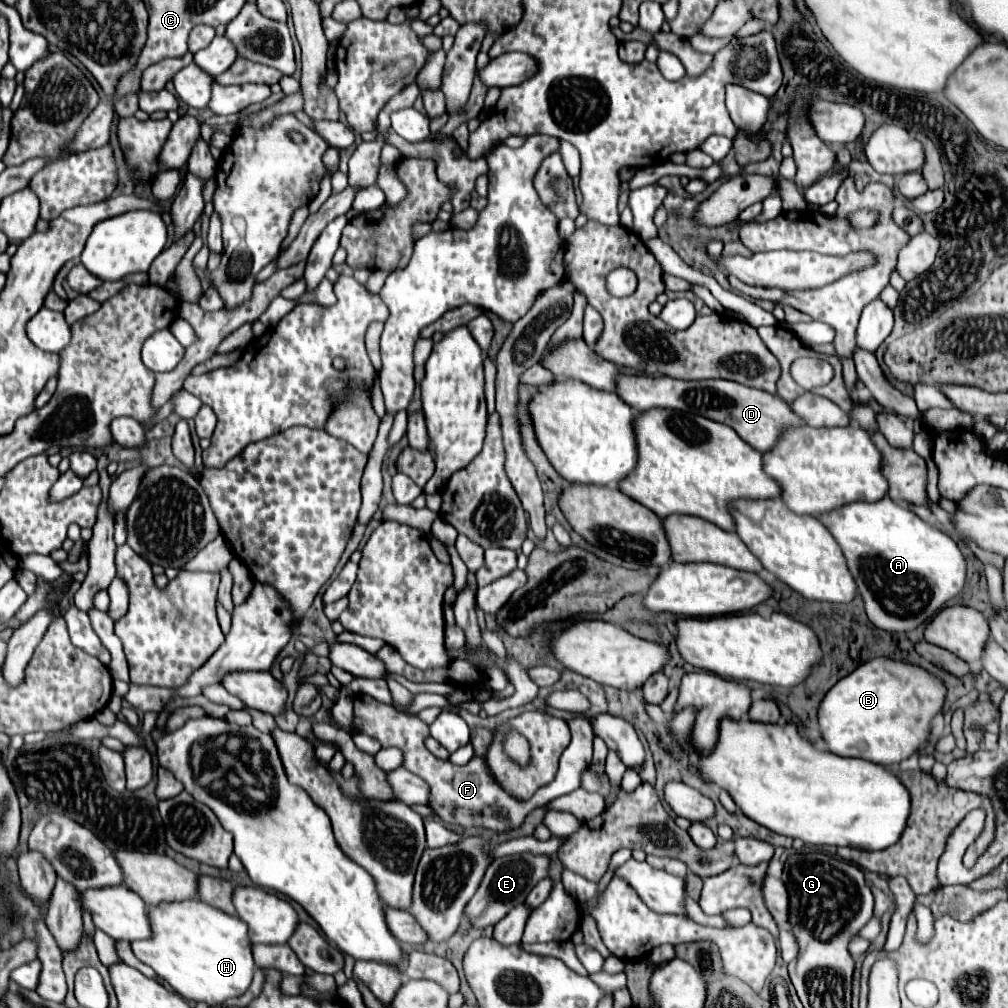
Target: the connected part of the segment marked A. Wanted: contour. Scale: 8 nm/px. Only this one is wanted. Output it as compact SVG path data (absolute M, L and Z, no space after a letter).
M890 497L876 503L852 503L820 517L844 551L864 599L868 619L884 631L908 633L930 623L942 605L964 589L966 559L956 541L922 521Z

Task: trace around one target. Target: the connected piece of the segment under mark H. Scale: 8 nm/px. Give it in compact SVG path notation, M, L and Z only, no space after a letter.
M194 899L150 907L150 923L152 939L132 941L132 951L184 999L220 1007L226 999L246 993L256 963L252 957L252 943L248 941L248 925L244 925L244 921Z

